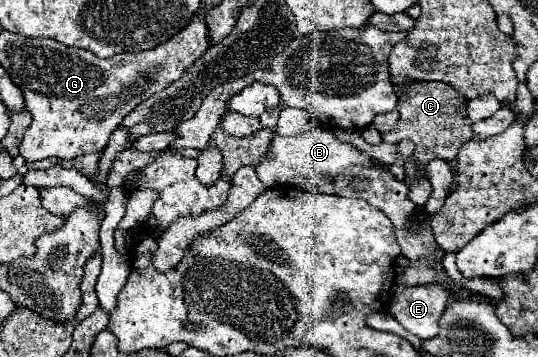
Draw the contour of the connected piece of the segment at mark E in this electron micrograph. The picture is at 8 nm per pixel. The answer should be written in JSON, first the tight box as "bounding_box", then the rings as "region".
{"bounding_box":[389,283,449,339],"region":[[[427,283],[395,293],[389,305],[393,317],[419,339],[429,339],[439,331],[439,317],[449,305],[445,283]]]}

